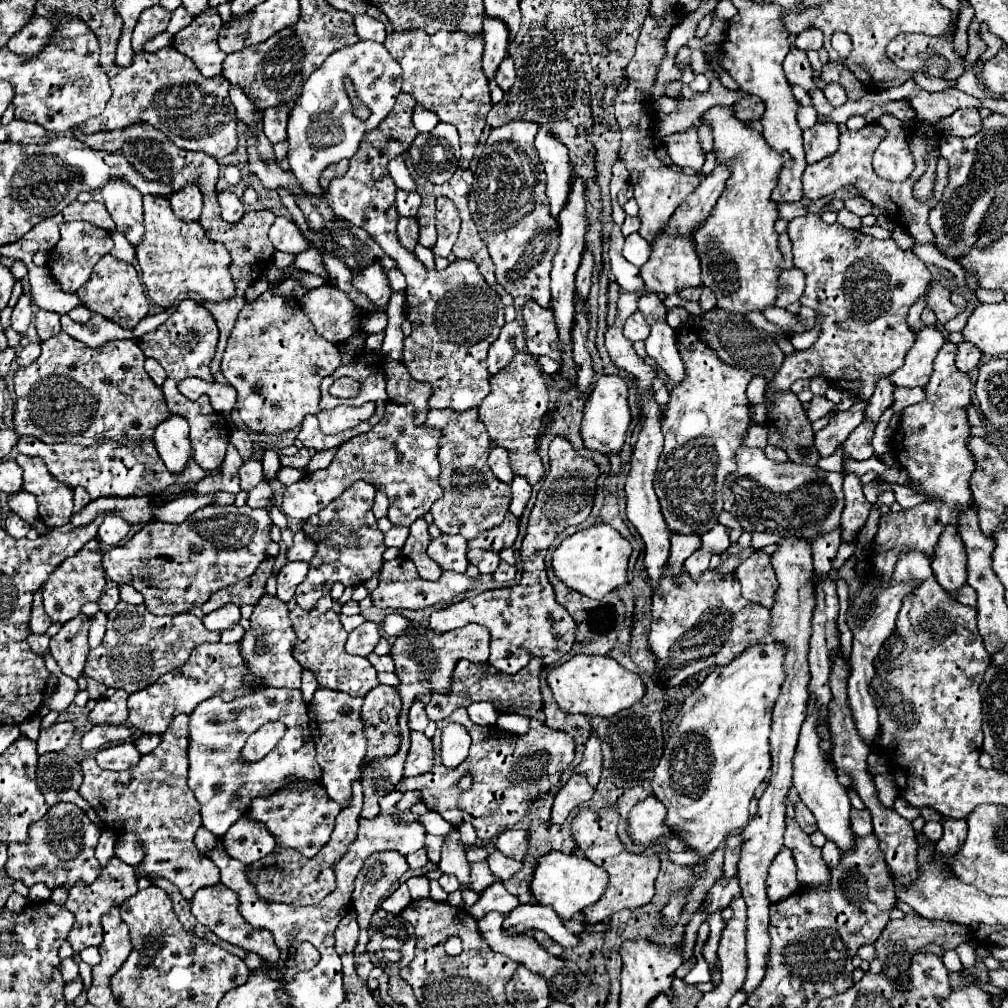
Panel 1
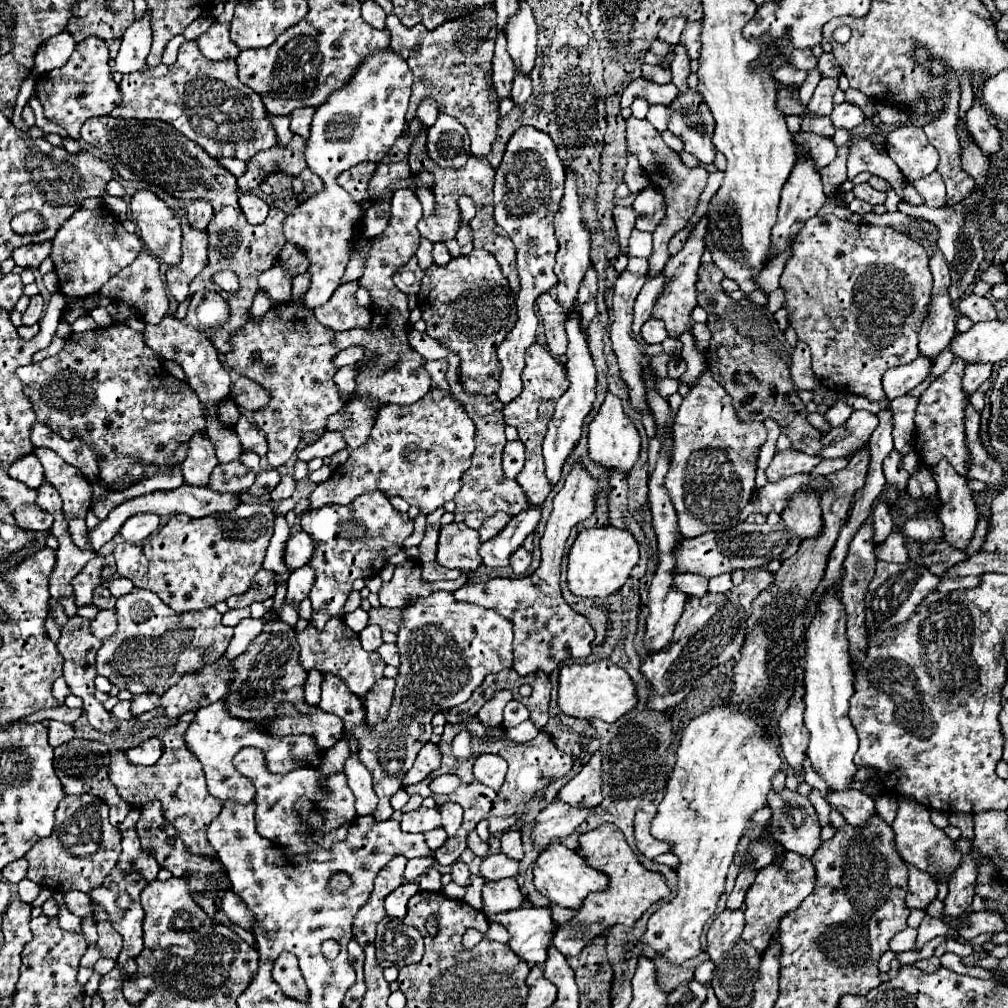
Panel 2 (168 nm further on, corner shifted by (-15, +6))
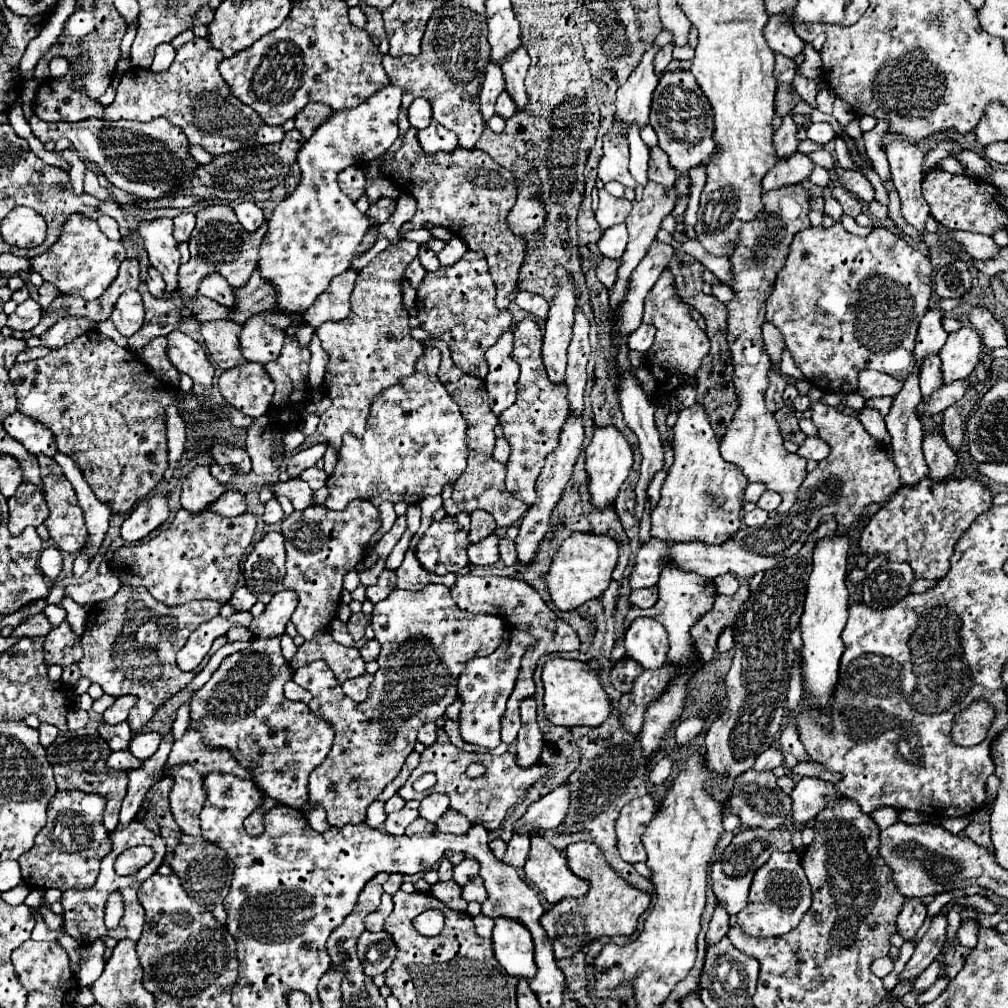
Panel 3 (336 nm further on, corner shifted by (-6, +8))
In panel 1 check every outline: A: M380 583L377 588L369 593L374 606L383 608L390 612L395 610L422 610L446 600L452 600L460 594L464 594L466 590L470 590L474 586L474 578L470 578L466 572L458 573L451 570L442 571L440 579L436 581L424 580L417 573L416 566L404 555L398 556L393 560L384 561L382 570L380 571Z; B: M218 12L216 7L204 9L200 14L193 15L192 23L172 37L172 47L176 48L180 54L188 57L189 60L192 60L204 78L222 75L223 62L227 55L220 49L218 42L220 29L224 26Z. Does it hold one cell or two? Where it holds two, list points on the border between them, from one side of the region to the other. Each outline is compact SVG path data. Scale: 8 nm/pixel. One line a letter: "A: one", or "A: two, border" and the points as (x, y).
A: one
B: one

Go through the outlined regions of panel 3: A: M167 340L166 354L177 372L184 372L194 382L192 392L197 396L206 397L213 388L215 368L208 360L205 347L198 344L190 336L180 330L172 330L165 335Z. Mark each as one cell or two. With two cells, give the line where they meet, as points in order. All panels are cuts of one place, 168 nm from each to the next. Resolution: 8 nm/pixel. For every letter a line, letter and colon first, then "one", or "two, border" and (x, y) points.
A: one

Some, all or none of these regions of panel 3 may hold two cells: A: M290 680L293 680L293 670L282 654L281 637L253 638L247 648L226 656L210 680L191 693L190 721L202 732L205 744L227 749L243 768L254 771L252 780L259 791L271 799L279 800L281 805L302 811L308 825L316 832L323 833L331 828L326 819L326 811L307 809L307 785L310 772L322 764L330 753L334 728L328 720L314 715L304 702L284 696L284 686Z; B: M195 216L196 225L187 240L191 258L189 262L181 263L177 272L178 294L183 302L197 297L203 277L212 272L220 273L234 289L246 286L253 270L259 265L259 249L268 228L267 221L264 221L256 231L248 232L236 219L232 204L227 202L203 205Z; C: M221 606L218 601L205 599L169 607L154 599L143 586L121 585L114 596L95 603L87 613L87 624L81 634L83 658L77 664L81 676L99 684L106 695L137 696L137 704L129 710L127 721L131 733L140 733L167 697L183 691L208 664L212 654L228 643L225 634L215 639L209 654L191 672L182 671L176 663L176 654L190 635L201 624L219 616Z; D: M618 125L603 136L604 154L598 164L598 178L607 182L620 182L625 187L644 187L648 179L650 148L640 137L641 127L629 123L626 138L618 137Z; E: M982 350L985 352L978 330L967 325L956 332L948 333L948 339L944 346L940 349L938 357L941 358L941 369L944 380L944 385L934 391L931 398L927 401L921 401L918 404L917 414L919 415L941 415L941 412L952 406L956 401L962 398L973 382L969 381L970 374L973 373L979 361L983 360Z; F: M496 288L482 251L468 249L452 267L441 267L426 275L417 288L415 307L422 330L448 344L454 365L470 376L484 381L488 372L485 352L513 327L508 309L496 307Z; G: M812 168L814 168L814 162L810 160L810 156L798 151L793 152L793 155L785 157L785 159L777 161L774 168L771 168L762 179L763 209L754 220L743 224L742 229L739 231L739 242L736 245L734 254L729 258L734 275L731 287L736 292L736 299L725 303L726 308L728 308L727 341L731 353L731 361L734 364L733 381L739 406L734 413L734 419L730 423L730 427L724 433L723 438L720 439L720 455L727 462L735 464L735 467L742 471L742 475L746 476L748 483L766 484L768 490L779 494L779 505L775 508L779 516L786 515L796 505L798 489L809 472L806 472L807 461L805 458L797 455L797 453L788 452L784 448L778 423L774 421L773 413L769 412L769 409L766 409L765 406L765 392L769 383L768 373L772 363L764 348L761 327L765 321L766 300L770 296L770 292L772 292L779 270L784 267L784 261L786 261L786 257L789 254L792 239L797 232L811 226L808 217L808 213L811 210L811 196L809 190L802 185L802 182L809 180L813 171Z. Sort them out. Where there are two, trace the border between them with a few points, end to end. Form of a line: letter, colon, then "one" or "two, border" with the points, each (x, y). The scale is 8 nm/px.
A: one
B: one
C: one
D: two, border (626, 138), (628, 145), (628, 170), (637, 184)
E: two, border (968, 379), (955, 379), (944, 384)
F: one
G: two, border (801, 183), (788, 183), (763, 191)

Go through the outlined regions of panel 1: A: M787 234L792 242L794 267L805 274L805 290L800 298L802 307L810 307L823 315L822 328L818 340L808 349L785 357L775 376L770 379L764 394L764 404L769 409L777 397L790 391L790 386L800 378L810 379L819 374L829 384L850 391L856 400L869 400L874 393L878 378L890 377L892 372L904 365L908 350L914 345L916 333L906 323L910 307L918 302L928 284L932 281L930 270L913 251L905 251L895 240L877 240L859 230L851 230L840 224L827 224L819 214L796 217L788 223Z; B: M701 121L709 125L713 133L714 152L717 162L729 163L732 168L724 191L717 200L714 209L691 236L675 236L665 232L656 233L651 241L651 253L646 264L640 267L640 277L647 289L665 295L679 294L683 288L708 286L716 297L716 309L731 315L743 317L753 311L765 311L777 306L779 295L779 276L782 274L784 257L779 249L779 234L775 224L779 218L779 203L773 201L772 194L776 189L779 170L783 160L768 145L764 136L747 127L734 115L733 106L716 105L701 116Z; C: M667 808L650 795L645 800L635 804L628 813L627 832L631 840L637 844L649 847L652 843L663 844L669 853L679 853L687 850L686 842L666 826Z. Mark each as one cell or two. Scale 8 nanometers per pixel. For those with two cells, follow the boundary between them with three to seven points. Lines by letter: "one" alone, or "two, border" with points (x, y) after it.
A: one
B: two, border (693, 235), (699, 260), (703, 285)
C: one

